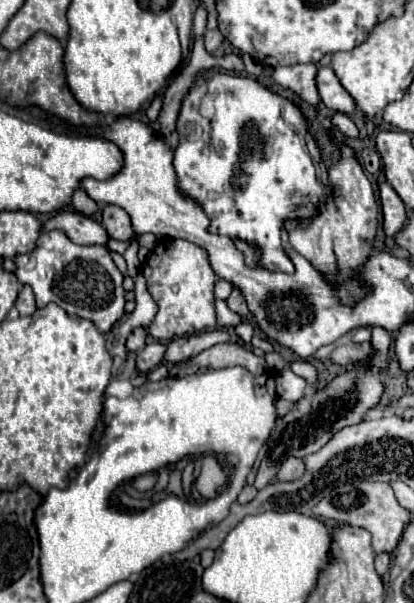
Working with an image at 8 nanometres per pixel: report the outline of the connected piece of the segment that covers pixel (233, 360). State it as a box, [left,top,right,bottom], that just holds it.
[187,342,267,376]

